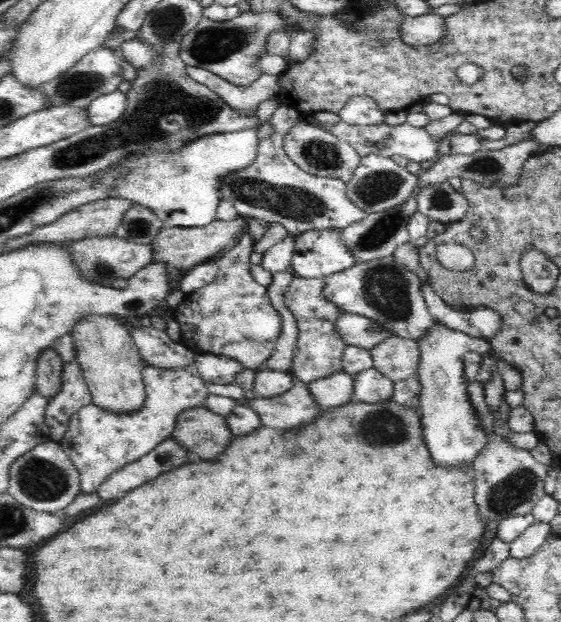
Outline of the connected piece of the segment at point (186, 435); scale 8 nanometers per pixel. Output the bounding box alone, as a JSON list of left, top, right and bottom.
[172,406,231,460]

